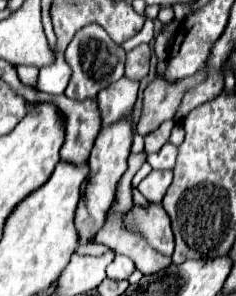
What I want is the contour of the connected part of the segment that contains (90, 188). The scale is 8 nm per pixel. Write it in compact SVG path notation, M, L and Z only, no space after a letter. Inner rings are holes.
M130 118L100 130L96 144L92 148L90 160L88 160L90 172L88 172L88 178L84 182L82 198L78 202L76 216L74 216L74 224L78 230L78 244L92 244L96 232L104 226L106 214L108 214L110 204L114 202L114 196L116 196L116 184L122 178L122 174L126 172L126 160L130 156L130 146L132 146L132 122L130 122Z

